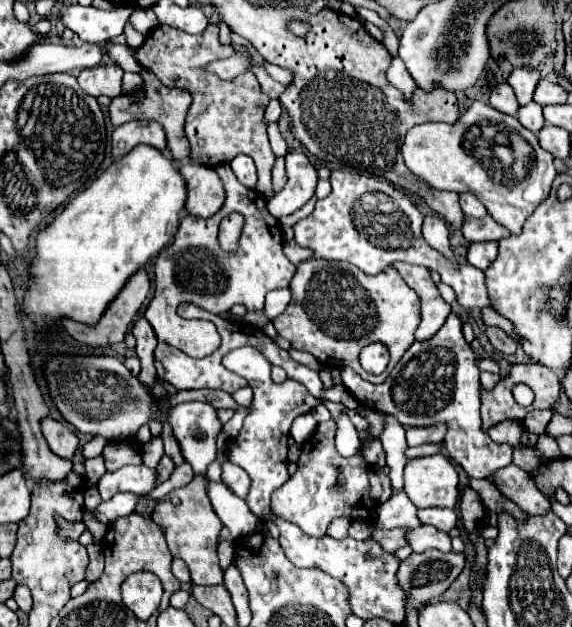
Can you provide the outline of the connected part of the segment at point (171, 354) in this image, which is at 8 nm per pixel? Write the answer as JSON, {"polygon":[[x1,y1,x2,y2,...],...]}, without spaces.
{"polygon":[[157,345,155,349,155,367,157,367,157,377,161,381,167,381,171,383,175,389,203,389,203,387,209,387,209,389,223,389,227,393,235,393,237,389,241,387,247,387,247,381,243,377,237,377,233,371,227,371,223,365,221,365,221,357,225,355,227,351,215,351,213,355,209,357,203,357,203,359,193,359,169,345]]}

